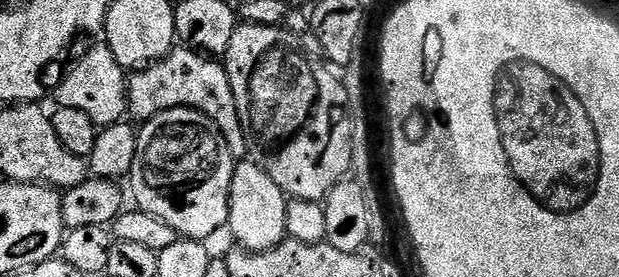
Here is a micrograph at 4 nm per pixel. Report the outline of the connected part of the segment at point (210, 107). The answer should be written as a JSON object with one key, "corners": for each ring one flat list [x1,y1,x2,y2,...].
{"corners":[[175,47,163,60,134,72,128,78,127,92,129,95,127,113,130,118,134,117,132,118,134,122,150,121,155,115,172,109,194,109,207,115,207,119,211,119,211,123,219,127,234,158,241,159,248,154,243,123,239,119,239,107,235,103,227,71,220,60,202,55,188,47]]}

